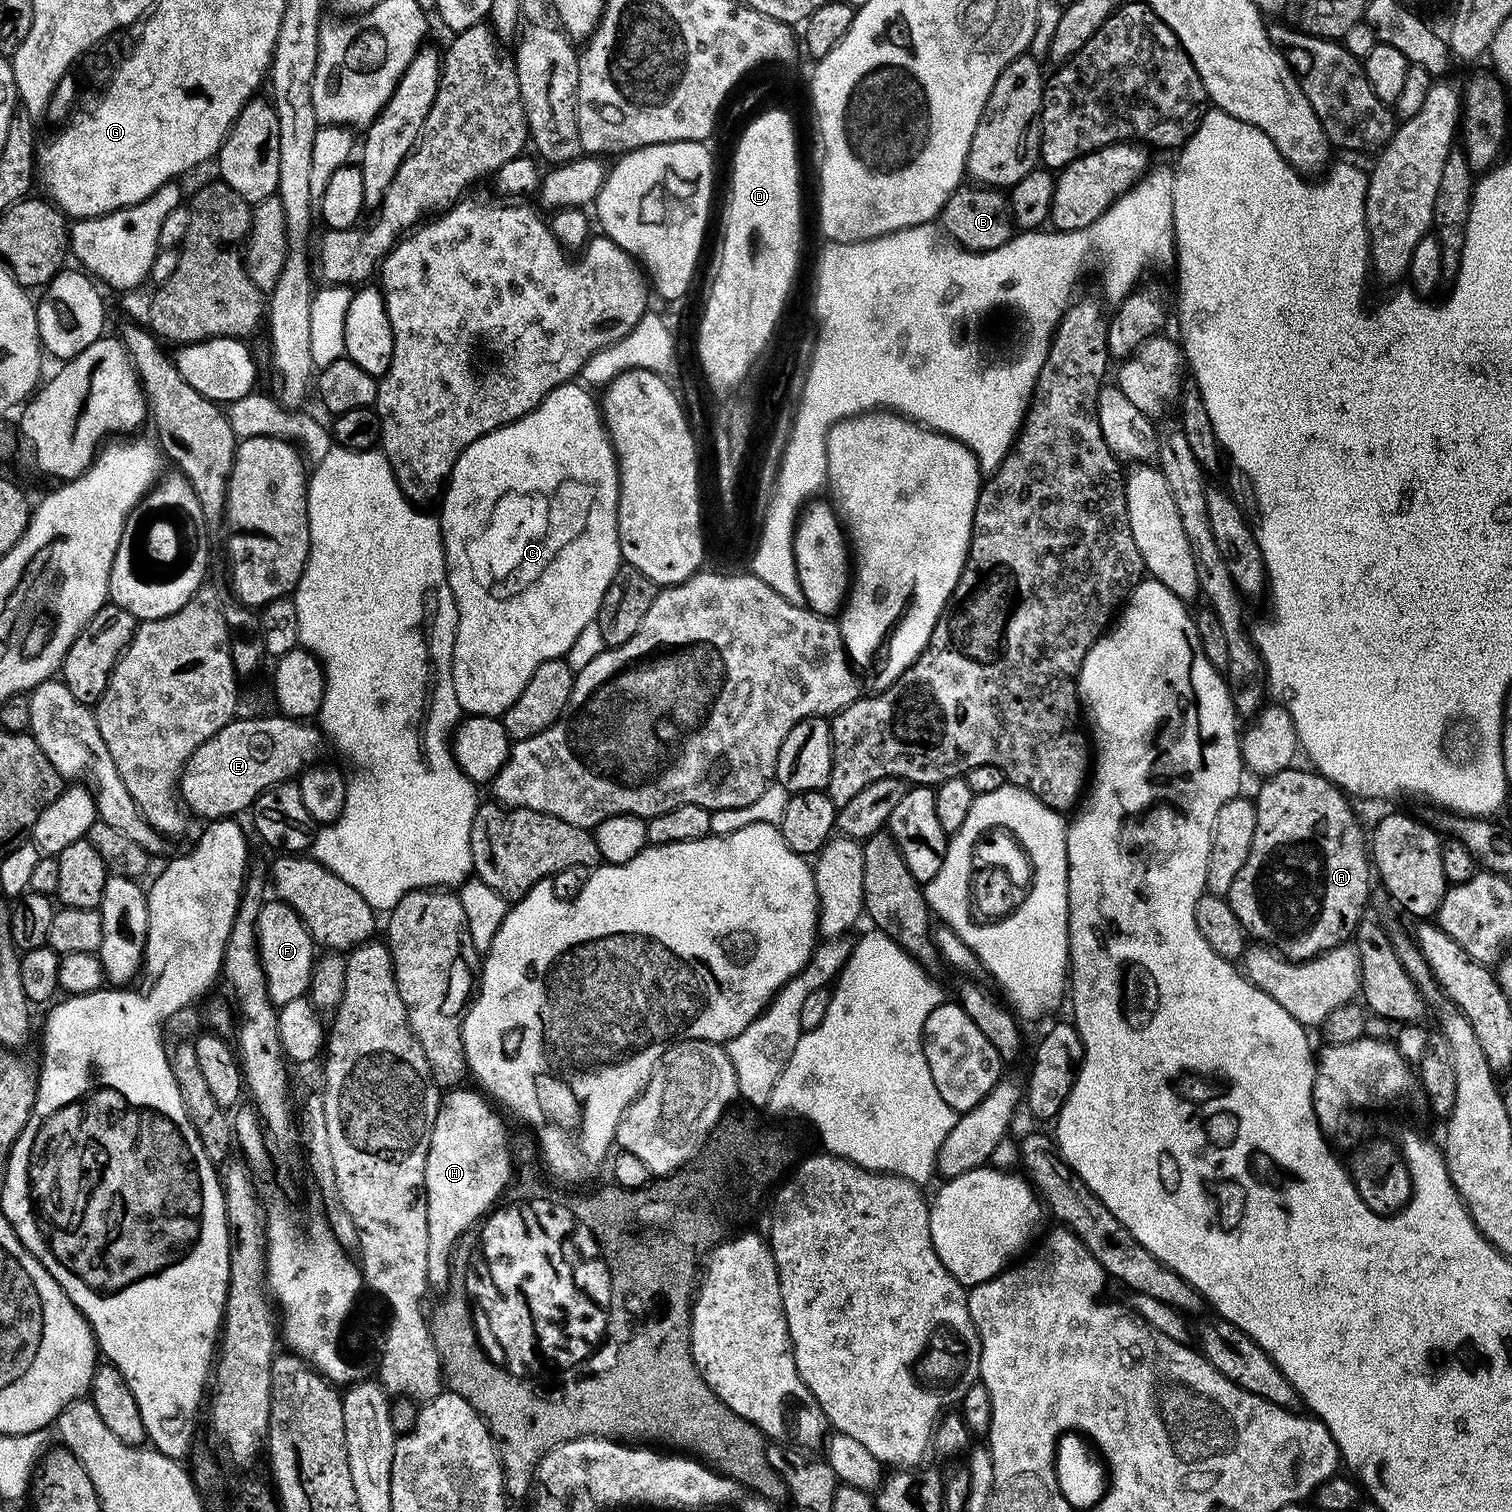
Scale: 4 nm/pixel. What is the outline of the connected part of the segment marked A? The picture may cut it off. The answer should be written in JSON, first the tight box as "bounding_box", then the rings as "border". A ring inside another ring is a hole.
{"bounding_box":[1226,766,1372,960],"border":[[[1299,766],[1287,768],[1278,774],[1267,777],[1261,783],[1264,785],[1257,790],[1256,796],[1254,795],[1256,805],[1254,842],[1250,846],[1246,866],[1242,866],[1242,870],[1238,870],[1238,878],[1234,878],[1234,886],[1230,886],[1226,897],[1234,910],[1234,914],[1238,914],[1238,922],[1242,922],[1244,931],[1261,943],[1273,947],[1288,960],[1312,960],[1313,957],[1320,955],[1322,951],[1328,951],[1347,943],[1355,935],[1357,926],[1365,917],[1366,912],[1364,910],[1370,898],[1370,878],[1372,879],[1372,864],[1368,855],[1366,832],[1360,829],[1360,824],[1356,821],[1356,812],[1352,809],[1351,804],[1353,801],[1341,789],[1337,788],[1331,780],[1321,776],[1315,770],[1305,768],[1299,768]]]}

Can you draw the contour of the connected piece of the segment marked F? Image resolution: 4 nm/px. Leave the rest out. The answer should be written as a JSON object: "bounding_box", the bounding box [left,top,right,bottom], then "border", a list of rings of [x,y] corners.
{"bounding_box":[256,898,314,1006],"border":[[[279,898],[265,899],[256,923],[256,941],[260,947],[260,964],[264,967],[272,1003],[279,1006],[305,995],[312,982],[314,941],[299,914]]]}

